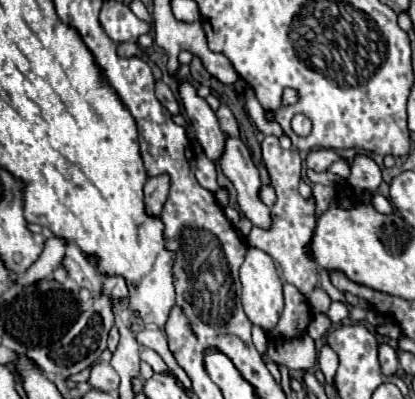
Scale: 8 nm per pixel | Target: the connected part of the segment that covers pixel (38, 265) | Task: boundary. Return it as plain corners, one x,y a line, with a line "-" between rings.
49,236
43,254
25,272
23,278
17,278
17,284
27,284
27,282
31,284
31,282
39,282
39,280
51,276
51,272
61,264
63,256
65,256
65,242
59,240
59,238
55,238
55,236

